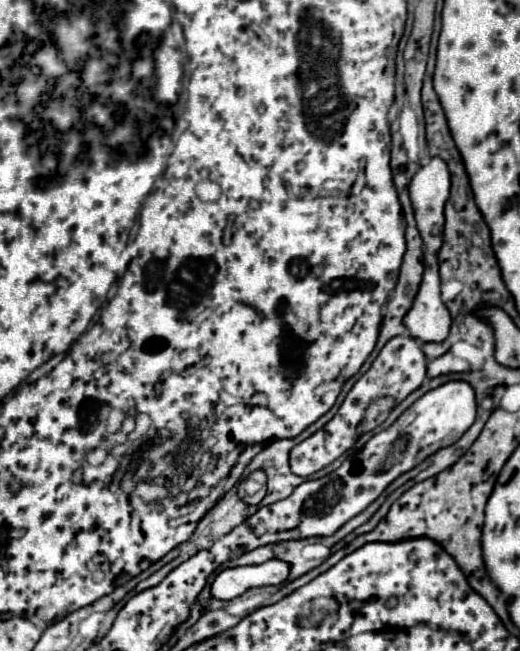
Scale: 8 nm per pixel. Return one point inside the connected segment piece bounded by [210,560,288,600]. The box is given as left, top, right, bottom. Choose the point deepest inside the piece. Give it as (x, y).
(232, 582)

